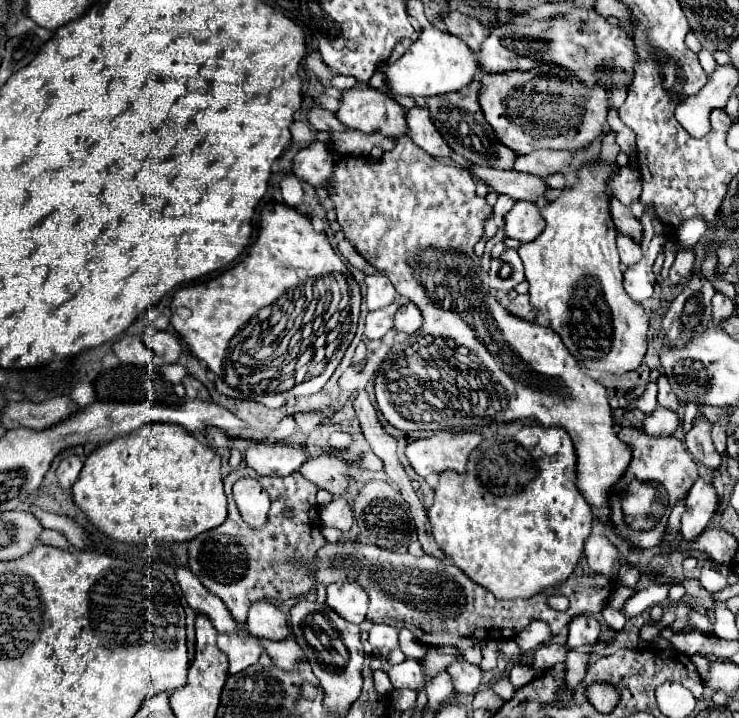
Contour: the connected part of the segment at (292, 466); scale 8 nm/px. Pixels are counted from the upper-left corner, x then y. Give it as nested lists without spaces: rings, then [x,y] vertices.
[[[252,443],[244,453],[246,465],[254,469],[258,475],[278,475],[278,477],[286,477],[298,471],[306,459],[308,459],[306,451],[282,443],[276,445]]]

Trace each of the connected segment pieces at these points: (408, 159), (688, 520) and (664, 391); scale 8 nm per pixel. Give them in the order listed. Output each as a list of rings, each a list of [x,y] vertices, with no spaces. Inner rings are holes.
[[[364,85],[344,91],[336,117],[350,129],[396,137],[396,147],[392,151],[384,151],[378,161],[370,161],[370,157],[340,159],[334,167],[332,183],[326,187],[346,239],[378,273],[386,275],[396,291],[414,303],[424,317],[418,333],[408,337],[402,345],[398,345],[398,349],[394,345],[384,357],[374,377],[378,409],[384,419],[400,431],[460,431],[464,427],[480,427],[524,417],[534,417],[542,425],[564,427],[572,437],[578,455],[578,489],[594,507],[596,517],[606,525],[608,535],[612,537],[614,529],[608,523],[608,495],[630,465],[632,455],[630,447],[616,437],[608,393],[600,383],[588,377],[588,373],[562,345],[558,333],[538,323],[514,317],[492,293],[484,295],[480,281],[480,257],[476,257],[474,245],[484,233],[484,221],[492,215],[492,207],[474,193],[476,183],[468,169],[444,165],[410,141],[406,135],[404,113],[402,105],[378,89]]]
[[[698,477],[686,495],[686,513],[682,515],[682,539],[696,539],[710,523],[718,507],[718,495],[712,483]]]
[[[660,377],[660,381],[658,381],[658,405],[666,407],[670,411],[678,411],[678,407],[680,407],[680,401],[674,395],[674,391],[670,389],[670,383],[666,377]]]

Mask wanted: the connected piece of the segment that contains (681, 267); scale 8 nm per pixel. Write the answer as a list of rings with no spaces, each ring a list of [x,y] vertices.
[[[680,249],[676,253],[676,259],[670,267],[670,273],[674,279],[686,279],[694,269],[694,251],[692,249]]]

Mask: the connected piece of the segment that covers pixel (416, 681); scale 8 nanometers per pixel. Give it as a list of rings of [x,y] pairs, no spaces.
[[[406,659],[400,665],[392,665],[392,669],[388,671],[390,679],[392,679],[392,689],[400,689],[400,687],[426,687],[426,681],[422,681],[422,669],[418,665],[418,661],[414,659]]]

